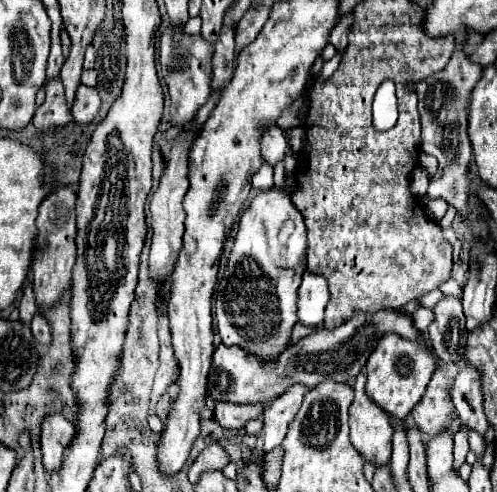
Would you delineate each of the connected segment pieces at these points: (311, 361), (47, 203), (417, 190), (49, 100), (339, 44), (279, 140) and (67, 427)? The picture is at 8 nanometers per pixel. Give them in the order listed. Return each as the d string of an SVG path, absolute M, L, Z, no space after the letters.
M388 309L372 315L356 313L350 321L336 327L334 331L316 329L314 333L304 337L300 343L288 345L284 353L270 363L262 363L254 355L248 355L238 347L218 345L214 349L212 367L208 373L208 385L206 385L208 395L214 401L228 401L228 403L266 403L280 397L294 383L302 383L308 389L316 387L324 379L348 383L366 365L370 357L370 347L374 349L378 339L388 331L414 341L424 339L408 315Z
M68 187L56 189L52 195L48 195L38 213L38 231L40 231L40 249L34 255L32 263L32 287L38 311L44 313L46 309L60 303L66 289L72 283L72 267L76 263L76 195Z
M416 167L416 169L412 171L412 177L410 177L410 191L412 191L416 197L420 197L420 195L426 193L426 189L428 189L428 175L422 173L420 167Z
M60 77L48 79L44 89L46 89L46 101L36 109L36 115L32 119L34 127L38 131L48 131L52 127L70 123L72 117L70 117L70 109L66 105L64 87L62 87Z
M348 13L342 23L338 23L338 27L334 27L332 31L332 37L330 37L330 43L336 47L338 53L346 51L346 41L348 41L348 29L352 25L352 13Z
M278 125L268 127L262 133L262 159L266 163L276 165L278 161L282 161L286 155L286 149L288 149L288 141Z
M50 411L40 423L40 449L42 465L48 473L60 469L66 447L74 437L74 425L62 415Z

